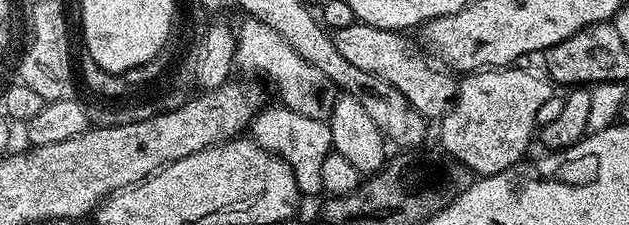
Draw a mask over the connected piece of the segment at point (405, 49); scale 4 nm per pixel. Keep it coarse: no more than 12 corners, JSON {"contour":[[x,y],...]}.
{"contour":[[331,30],[346,60],[386,79],[426,119],[453,108],[453,70],[403,32]]}

